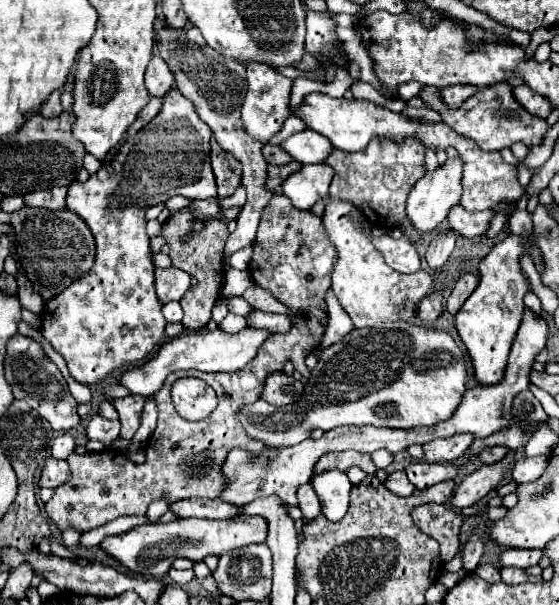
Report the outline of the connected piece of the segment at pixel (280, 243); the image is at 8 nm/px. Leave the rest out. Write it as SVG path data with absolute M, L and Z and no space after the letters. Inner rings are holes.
M284 194L278 195L278 201L275 198L271 199L270 204L264 210L264 216L262 216L262 222L258 228L258 236L256 236L256 244L254 244L256 254L248 264L248 272L260 288L270 290L272 296L290 310L290 314L292 314L290 332L268 336L266 344L262 344L262 348L258 348L256 358L250 364L246 364L246 368L242 368L242 372L238 370L232 374L230 372L228 374L202 374L202 372L194 372L194 370L182 370L182 372L170 374L166 378L162 390L154 394L156 408L158 408L158 426L156 426L154 434L150 436L150 440L146 442L146 462L144 464L130 464L130 460L118 450L104 450L98 454L72 454L68 458L68 464L72 470L72 480L58 486L54 490L52 500L46 504L46 512L48 512L50 520L60 530L66 530L66 526L74 526L80 532L88 532L88 530L98 528L106 522L112 522L120 516L142 516L146 512L146 508L150 506L150 500L160 498L160 496L168 498L170 502L184 500L184 498L216 498L224 486L224 476L222 476L220 468L226 460L228 450L232 450L234 446L240 446L244 450L260 452L264 448L264 444L260 440L246 436L246 430L242 428L240 418L238 418L242 406L260 398L266 376L274 374L274 372L282 372L286 360L290 360L294 364L294 370L298 370L305 379L310 377L310 370L306 368L304 360L322 342L322 332L326 330L326 320L328 320L324 296L326 296L326 290L330 288L330 276L318 276L318 272L314 268L314 258L320 256L330 246L330 240L326 240L326 232L322 232L322 220L318 216L314 216L309 210L296 209ZM184 376L194 376L194 378L208 382L214 388L214 392L218 394L216 410L202 422L188 422L188 420L180 418L172 406L170 388L178 378L184 378Z

